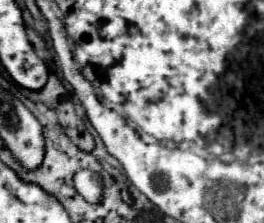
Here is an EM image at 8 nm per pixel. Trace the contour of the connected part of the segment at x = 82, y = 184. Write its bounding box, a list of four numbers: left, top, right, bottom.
[74,170,102,204]

